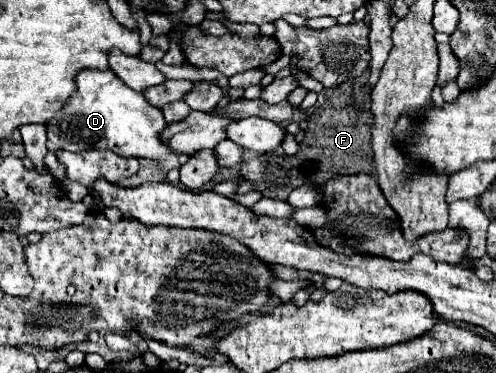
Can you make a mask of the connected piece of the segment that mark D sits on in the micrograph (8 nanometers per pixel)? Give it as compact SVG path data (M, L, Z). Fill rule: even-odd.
M85 69L77 75L77 93L67 101L61 113L47 123L47 147L51 151L109 149L121 157L163 159L175 151L161 139L167 121L159 107L153 107L141 93L131 91L113 71Z

